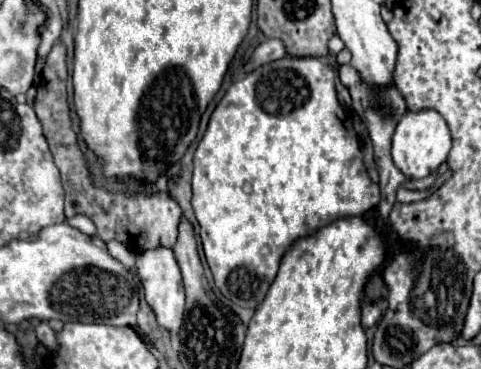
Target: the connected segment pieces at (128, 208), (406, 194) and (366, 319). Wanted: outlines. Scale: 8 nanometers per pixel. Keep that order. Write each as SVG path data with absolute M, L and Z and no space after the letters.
M56 41L52 51L46 57L42 75L36 83L36 101L34 111L44 127L44 137L50 145L54 161L62 173L62 185L66 191L66 217L86 215L96 225L96 235L104 241L120 241L126 243L132 251L140 253L152 247L174 247L178 235L178 223L182 219L180 205L168 193L112 193L102 187L96 187L88 169L88 161L78 147L78 137L72 129L72 117L68 107L68 67L66 67L66 47Z
M404 187L398 189L398 203L414 203L414 201L420 201L424 197L430 197L432 191L426 189L426 191L408 191Z
M364 303L362 305L362 327L364 329L376 325L380 317L382 317L382 311L376 305L372 305L372 303Z

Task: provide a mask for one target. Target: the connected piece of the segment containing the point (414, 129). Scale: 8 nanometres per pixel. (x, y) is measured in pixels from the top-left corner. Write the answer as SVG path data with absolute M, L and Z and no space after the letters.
M408 109L398 121L396 131L392 135L392 161L406 177L422 179L422 177L428 177L440 163L446 161L450 147L452 147L450 129L438 111L434 109L410 111Z

